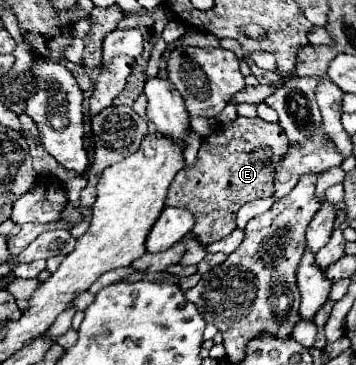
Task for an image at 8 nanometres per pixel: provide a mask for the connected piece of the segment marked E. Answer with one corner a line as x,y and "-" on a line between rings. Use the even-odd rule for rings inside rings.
238,116
234,122
214,131
200,144
194,166
182,168
168,188
166,206
178,206
194,214
194,236
202,246
222,240
236,228
236,212
250,200
272,196
274,166
288,152
288,138
280,124
262,118

